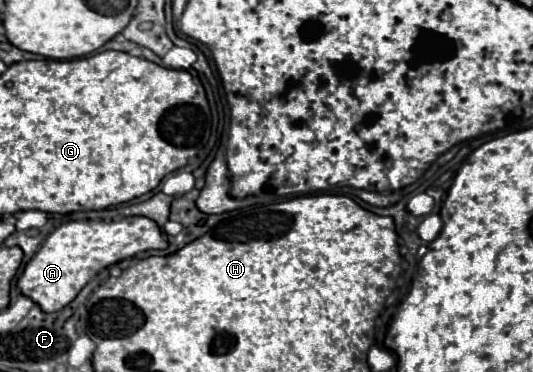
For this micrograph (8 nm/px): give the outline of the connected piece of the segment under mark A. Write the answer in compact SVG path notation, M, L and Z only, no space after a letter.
M127 216L117 222L103 220L69 220L55 228L43 242L39 252L25 264L21 278L17 280L19 290L29 296L43 312L57 312L65 308L81 288L103 268L133 258L137 252L145 250L165 250L167 238L161 228L145 216Z

